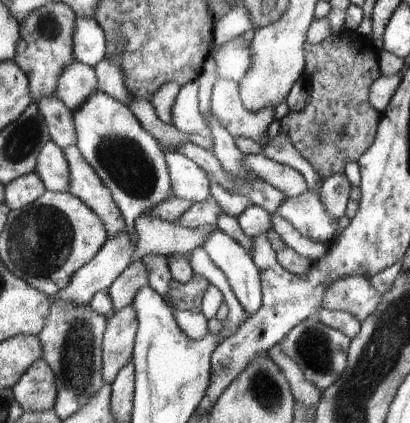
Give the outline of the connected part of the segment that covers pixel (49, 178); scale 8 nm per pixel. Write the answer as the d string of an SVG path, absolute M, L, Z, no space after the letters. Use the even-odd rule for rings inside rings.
M48 141L41 147L34 173L42 180L47 191L68 193L70 190L68 162L64 158L64 152L54 141Z

